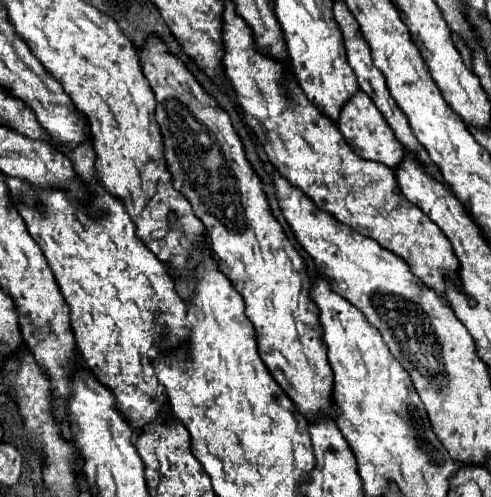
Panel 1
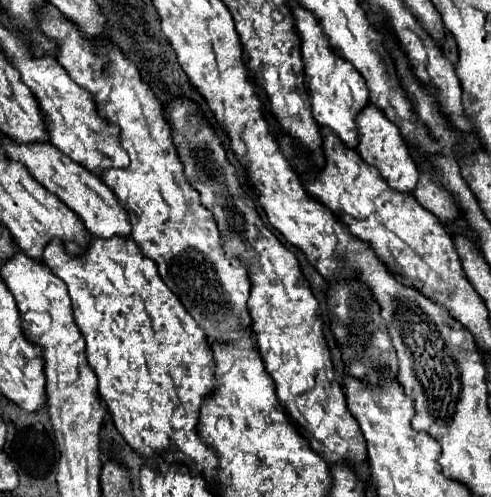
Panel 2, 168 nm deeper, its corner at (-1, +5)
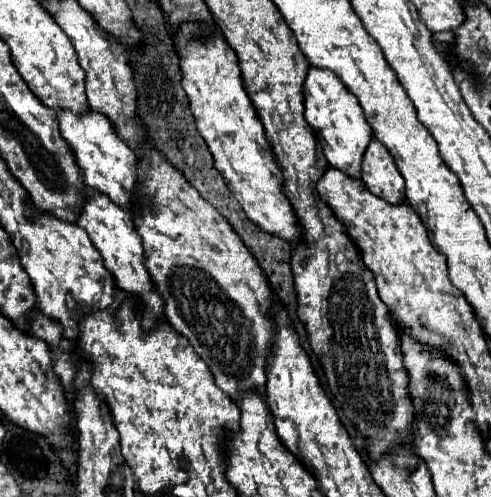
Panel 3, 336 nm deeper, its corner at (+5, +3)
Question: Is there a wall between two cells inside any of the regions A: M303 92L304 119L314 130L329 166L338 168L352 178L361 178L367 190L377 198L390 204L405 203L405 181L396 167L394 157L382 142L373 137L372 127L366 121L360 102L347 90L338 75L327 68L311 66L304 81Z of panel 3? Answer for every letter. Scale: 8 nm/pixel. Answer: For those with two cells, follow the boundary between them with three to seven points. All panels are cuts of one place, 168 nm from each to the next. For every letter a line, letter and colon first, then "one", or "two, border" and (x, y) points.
A: two, border (372, 136), (361, 157), (361, 177)

